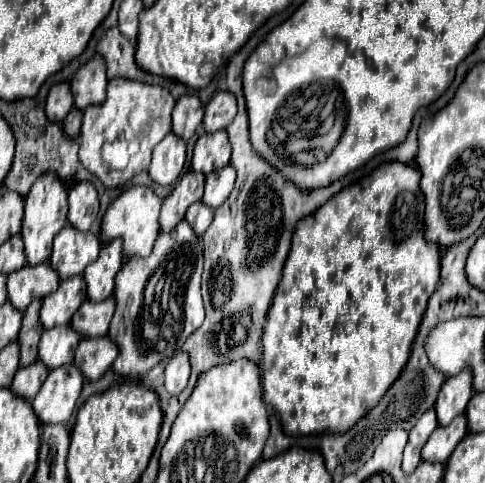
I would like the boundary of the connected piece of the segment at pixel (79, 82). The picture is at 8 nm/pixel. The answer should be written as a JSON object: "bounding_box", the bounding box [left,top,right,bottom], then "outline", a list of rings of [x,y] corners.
{"bounding_box":[71,55,107,107],"outline":[[[101,55],[87,61],[73,77],[71,91],[75,97],[75,107],[89,107],[93,103],[103,103],[107,93],[107,73]]]}

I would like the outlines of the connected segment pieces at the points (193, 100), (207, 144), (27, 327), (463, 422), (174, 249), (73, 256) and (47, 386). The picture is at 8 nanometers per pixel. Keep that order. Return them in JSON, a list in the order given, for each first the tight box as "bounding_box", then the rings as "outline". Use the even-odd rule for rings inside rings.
[{"bounding_box":[173,95,205,141],"outline":[[[183,95],[173,109],[173,133],[189,141],[203,123],[205,107],[195,95]]]},{"bounding_box":[193,131,231,173],"outline":[[[225,131],[217,133],[203,133],[193,149],[193,171],[209,173],[213,169],[221,169],[229,165],[231,159],[231,143],[227,139]]]},{"bounding_box":[19,299,43,367],"outline":[[[33,299],[33,303],[23,313],[23,327],[21,327],[21,333],[19,333],[21,367],[37,361],[37,345],[39,345],[39,339],[43,335],[39,311],[41,311],[41,299]]]},{"bounding_box":[421,415,467,463],"outline":[[[459,415],[449,425],[437,427],[433,431],[433,435],[429,437],[429,441],[425,443],[425,447],[421,451],[421,457],[431,463],[433,461],[447,463],[449,455],[453,453],[453,449],[465,435],[467,435],[467,419],[465,419],[465,415]]]},{"bounding_box":[109,221,203,379],"outline":[[[187,221],[173,231],[159,233],[149,257],[129,257],[115,277],[117,309],[109,327],[109,337],[119,347],[113,369],[121,377],[137,379],[157,363],[181,351],[185,339],[203,323],[201,301],[203,249],[199,237]]]},{"bounding_box":[49,225,101,279],"outline":[[[65,225],[55,237],[49,263],[55,267],[61,279],[69,279],[73,275],[81,275],[85,267],[97,259],[99,251],[101,243],[95,233]]]},{"bounding_box":[33,363,85,423],"outline":[[[73,363],[49,371],[49,377],[33,399],[33,409],[37,411],[41,423],[67,423],[75,409],[83,383],[85,377]]]}]

